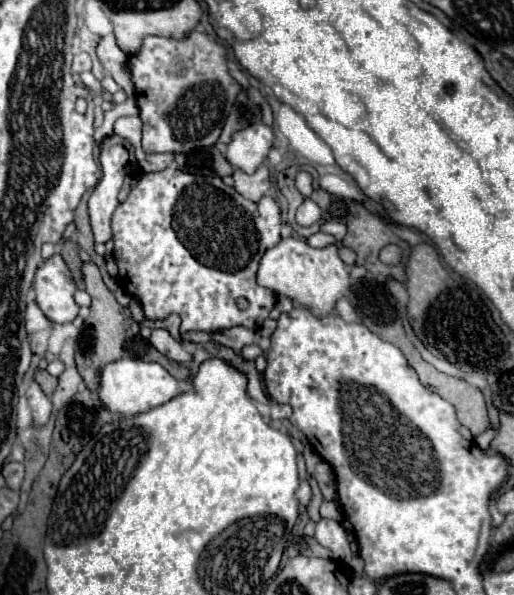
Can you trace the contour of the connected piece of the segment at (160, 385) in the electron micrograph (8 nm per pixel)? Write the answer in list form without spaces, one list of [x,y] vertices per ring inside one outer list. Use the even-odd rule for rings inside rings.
[[[123,357],[118,362],[110,362],[100,372],[100,388],[98,398],[100,402],[116,414],[134,416],[156,408],[178,394],[178,382],[156,362],[145,362],[140,358]]]

